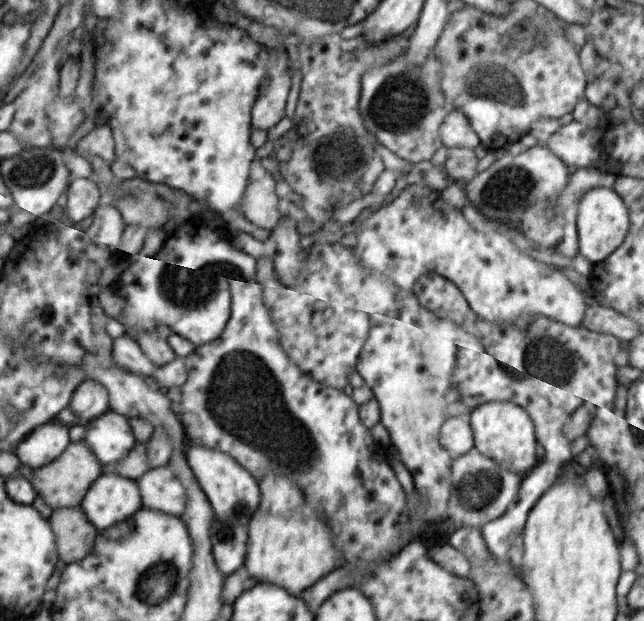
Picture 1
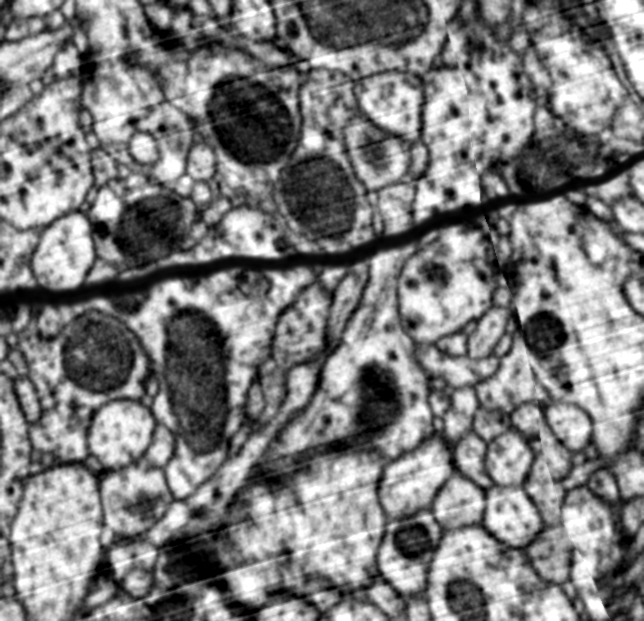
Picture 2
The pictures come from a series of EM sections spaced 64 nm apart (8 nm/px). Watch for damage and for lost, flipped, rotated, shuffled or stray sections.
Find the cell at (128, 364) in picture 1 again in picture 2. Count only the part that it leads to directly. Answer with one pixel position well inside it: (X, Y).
(459, 371)

